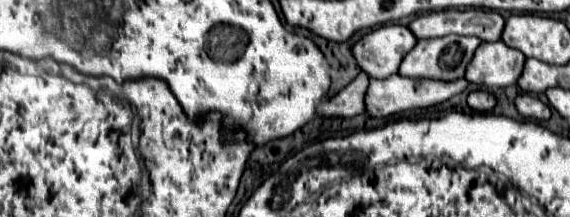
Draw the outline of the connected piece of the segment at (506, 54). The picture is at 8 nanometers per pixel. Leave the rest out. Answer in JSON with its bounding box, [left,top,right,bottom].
[465,41,525,87]

